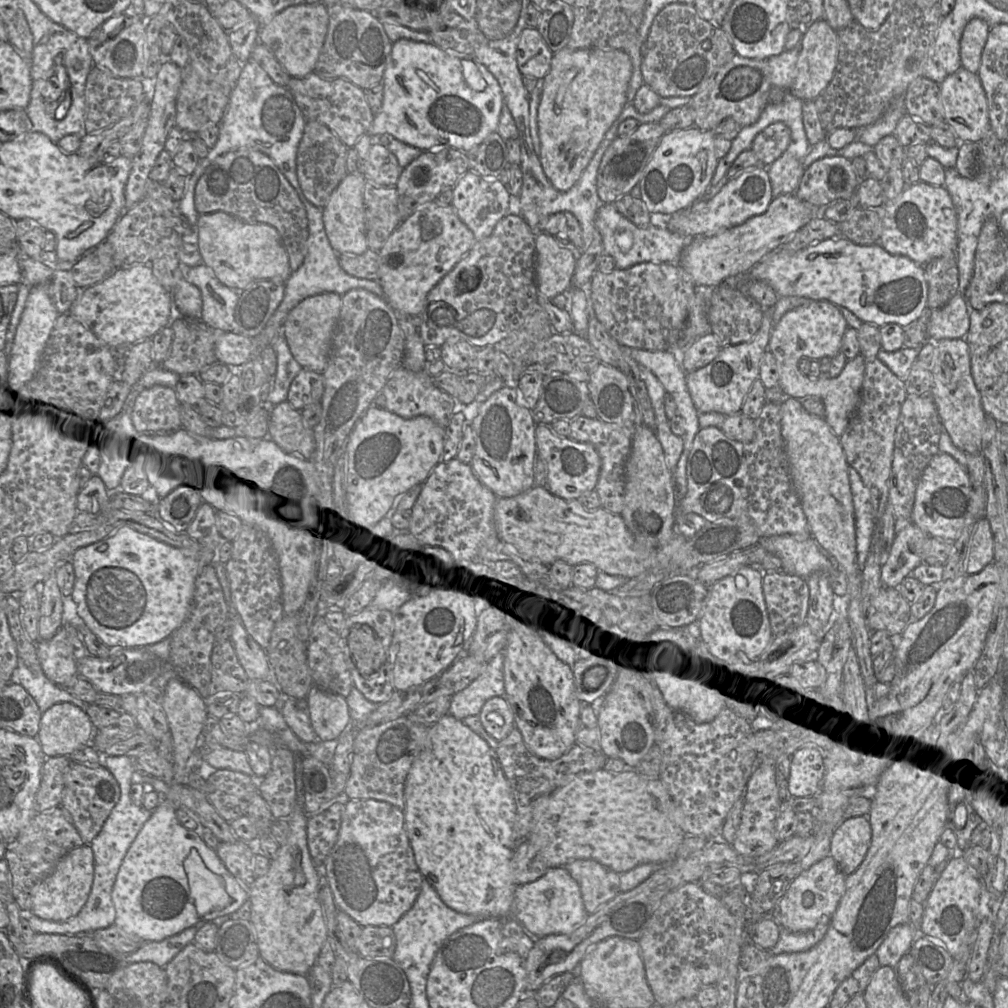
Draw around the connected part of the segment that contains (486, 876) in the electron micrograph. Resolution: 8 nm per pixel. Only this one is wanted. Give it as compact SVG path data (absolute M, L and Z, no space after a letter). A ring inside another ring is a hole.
M449 713L430 726L430 747L425 748L416 757L406 779L405 829L420 873L436 890L441 900L449 908L462 914L484 916L487 918L509 918L514 892L517 888L512 873L512 859L520 842L515 835L516 815L517 805L514 794L499 763L496 751L483 738L466 726L462 720L456 719Z

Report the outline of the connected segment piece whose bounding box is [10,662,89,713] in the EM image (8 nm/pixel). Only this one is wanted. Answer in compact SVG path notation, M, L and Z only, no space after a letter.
M22 662L14 669L10 681L21 685L33 697L42 713L61 702L72 703L83 711L89 705L50 681L43 671L33 671Z

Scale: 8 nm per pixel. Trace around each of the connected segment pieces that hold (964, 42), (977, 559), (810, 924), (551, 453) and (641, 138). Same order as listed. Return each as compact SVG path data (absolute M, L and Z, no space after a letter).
M980 18L971 19L964 28L960 40L961 65L972 73L977 73L981 55L988 38L990 26Z
M982 517L977 520L975 531L970 540L966 563L966 574L976 574L993 562L993 534L989 521Z
M826 856L802 871L789 885L771 916L782 929L791 932L813 930L820 923L830 922L846 889L846 877L832 856Z
M550 425L535 426L536 453L547 466L548 490L564 500L578 499L585 493L595 489L599 472L600 457L593 445L578 442L568 436L559 436Z
M659 123L639 124L627 136L617 136L604 153L597 174L597 193L603 203L614 203L636 186L658 142L666 133Z

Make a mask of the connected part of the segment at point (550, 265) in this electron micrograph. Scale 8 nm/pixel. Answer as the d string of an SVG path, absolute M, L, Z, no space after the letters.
M552 235L536 236L535 283L545 298L550 300L571 288L575 264L575 254L560 247Z

